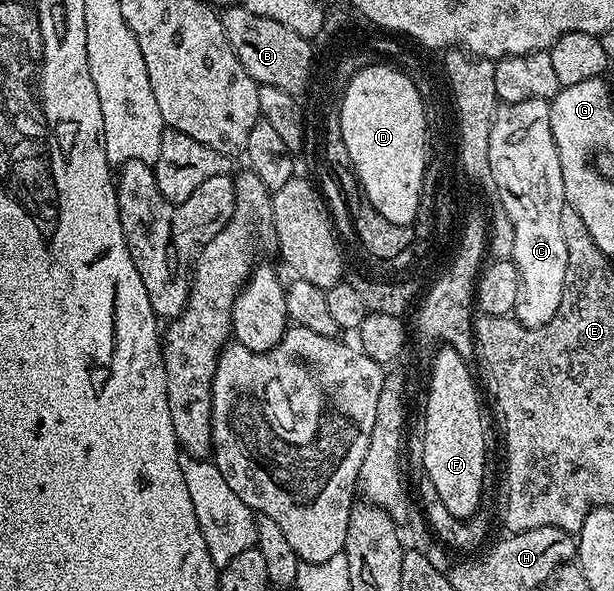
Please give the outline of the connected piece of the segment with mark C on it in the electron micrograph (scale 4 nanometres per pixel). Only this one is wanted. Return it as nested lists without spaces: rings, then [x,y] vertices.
[[[534,98],[533,100],[521,100],[520,102],[508,102],[500,105],[495,111],[495,119],[489,128],[489,172],[493,176],[493,184],[497,184],[497,192],[505,212],[509,212],[509,220],[513,220],[513,252],[510,261],[514,262],[519,273],[519,295],[513,311],[513,317],[521,324],[529,328],[537,328],[541,324],[549,324],[561,304],[561,296],[565,288],[565,268],[569,264],[569,252],[565,252],[565,239],[561,237],[561,212],[567,201],[565,196],[565,184],[561,180],[561,160],[557,156],[557,144],[553,140],[553,132],[549,124],[551,104],[546,98]]]

